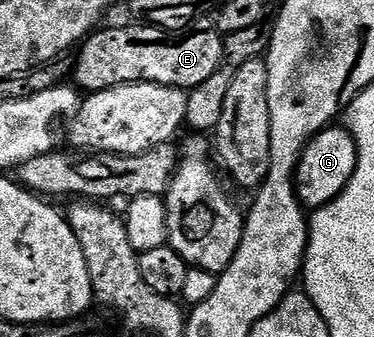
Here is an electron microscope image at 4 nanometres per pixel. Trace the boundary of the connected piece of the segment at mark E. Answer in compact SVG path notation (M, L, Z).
M133 24L129 28L105 28L94 31L80 45L77 56L77 69L73 76L76 87L82 93L92 94L102 92L108 88L114 88L120 84L162 84L164 88L179 88L182 90L192 90L198 88L211 74L217 72L221 61L225 59L225 45L222 33L212 26L197 28L190 26L178 28L176 30L166 30L154 28L144 24Z

